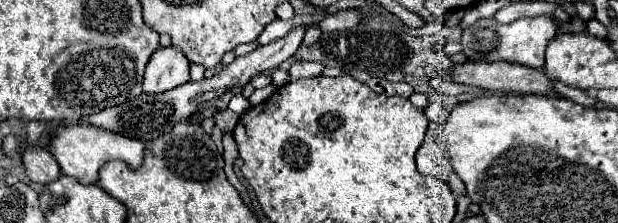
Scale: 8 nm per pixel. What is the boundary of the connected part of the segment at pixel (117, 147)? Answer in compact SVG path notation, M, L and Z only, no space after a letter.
M90 125L64 127L56 133L54 141L50 143L50 153L56 157L62 173L76 177L80 183L86 183L86 185L98 183L100 169L108 161L124 161L130 169L138 169L144 161L144 149L146 149L146 143L140 139L128 139L128 137L112 133L112 131L94 129Z

